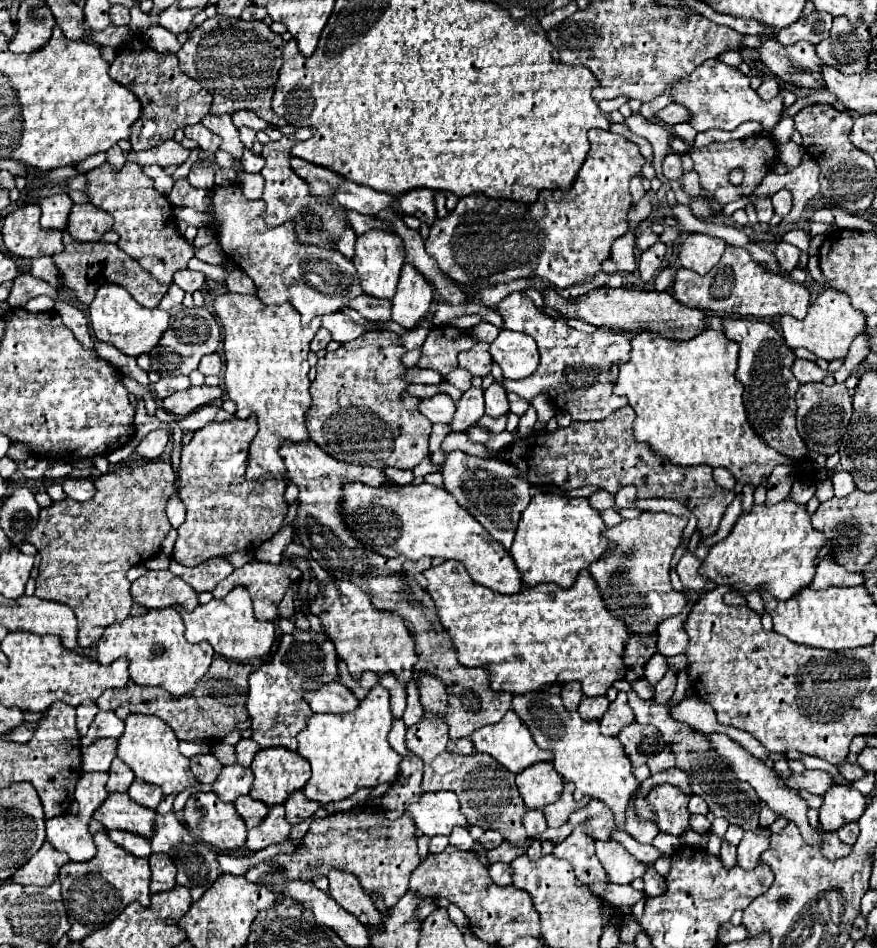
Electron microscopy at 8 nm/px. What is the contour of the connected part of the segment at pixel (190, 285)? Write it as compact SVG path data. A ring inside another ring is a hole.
M181 269L181 271L177 271L177 273L175 273L173 283L175 283L175 285L179 285L183 291L193 293L193 291L201 289L201 285L205 283L205 275L203 275L203 273L199 273L199 271Z

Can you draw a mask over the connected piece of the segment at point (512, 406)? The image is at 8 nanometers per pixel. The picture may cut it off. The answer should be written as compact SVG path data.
M509 393L507 397L509 397L509 411L513 411L517 415L523 415L527 411L529 403L525 399L521 399L519 395L513 395L513 393Z

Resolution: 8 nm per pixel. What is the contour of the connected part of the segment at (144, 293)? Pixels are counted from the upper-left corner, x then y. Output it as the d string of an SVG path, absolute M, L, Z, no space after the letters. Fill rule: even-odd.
M63 233L63 245L65 249L53 255L53 261L61 273L63 287L67 287L73 293L73 299L85 307L93 301L93 295L101 283L117 283L125 287L139 305L149 309L155 309L161 297L165 295L165 291L169 289L169 287L161 287L161 283L157 283L145 269L137 267L137 263L133 263L133 259L129 259L129 255L125 255L125 251L121 251L117 245L79 243L69 233Z

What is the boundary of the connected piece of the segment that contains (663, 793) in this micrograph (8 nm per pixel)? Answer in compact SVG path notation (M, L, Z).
M657 785L649 791L645 801L655 811L655 823L659 831L681 835L689 827L689 797L681 795L681 791L677 791L675 787Z

